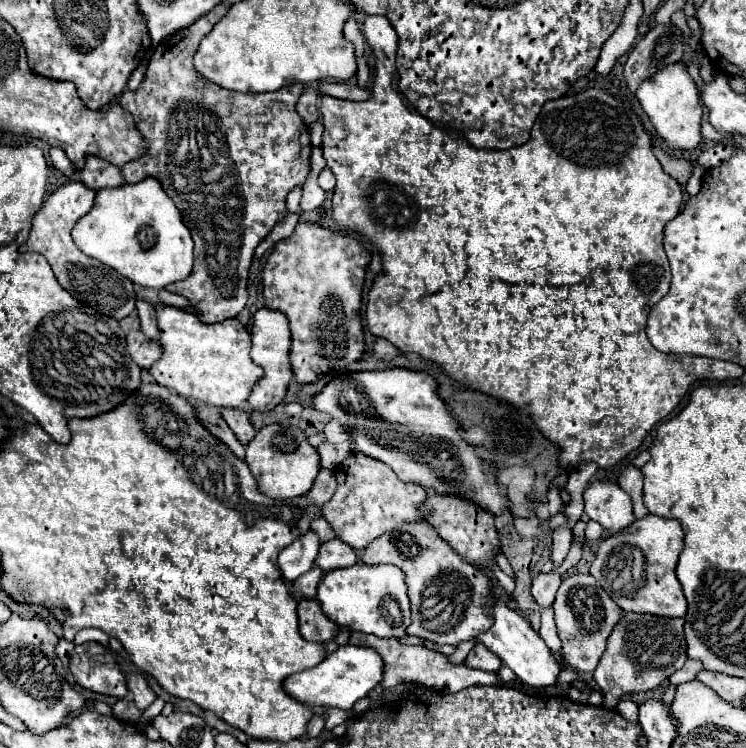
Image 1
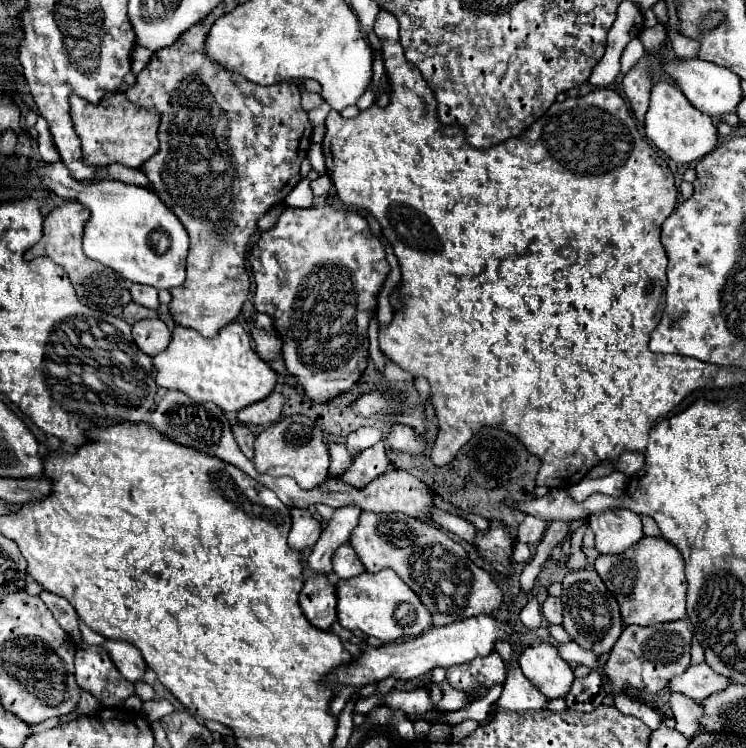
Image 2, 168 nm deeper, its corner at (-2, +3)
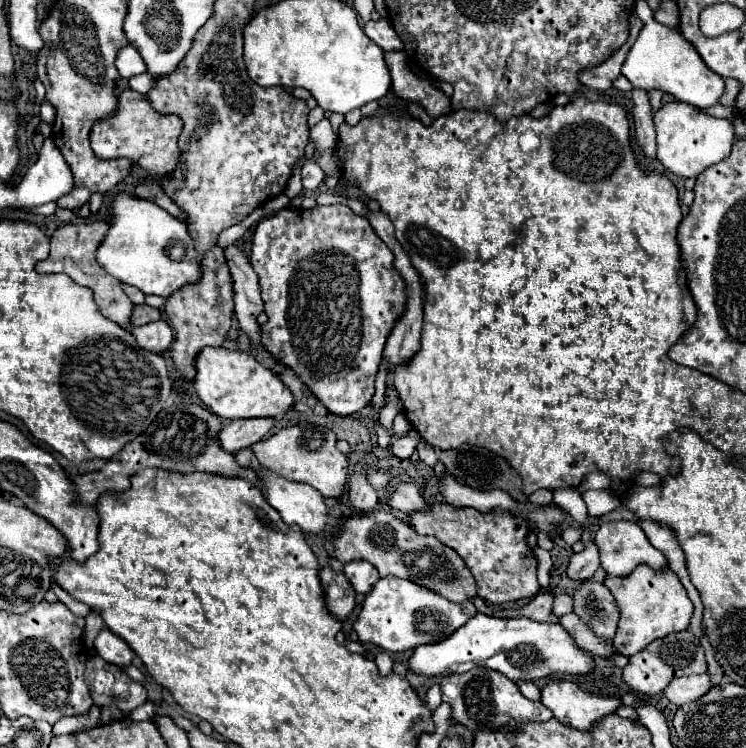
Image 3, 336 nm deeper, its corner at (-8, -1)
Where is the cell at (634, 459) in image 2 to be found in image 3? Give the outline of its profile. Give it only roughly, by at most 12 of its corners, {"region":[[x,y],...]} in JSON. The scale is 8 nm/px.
{"region":[[589,473],[575,491],[607,489],[609,477],[603,473]]}

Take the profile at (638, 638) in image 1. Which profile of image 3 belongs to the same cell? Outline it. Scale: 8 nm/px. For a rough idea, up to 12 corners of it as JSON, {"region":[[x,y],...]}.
{"region":[[687,629],[629,657],[625,683],[657,695],[673,677],[707,671]]}

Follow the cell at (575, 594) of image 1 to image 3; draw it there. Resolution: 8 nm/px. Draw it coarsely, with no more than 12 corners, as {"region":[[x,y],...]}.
{"region":[[583,581],[575,613],[599,635],[615,637],[617,605],[603,583]]}

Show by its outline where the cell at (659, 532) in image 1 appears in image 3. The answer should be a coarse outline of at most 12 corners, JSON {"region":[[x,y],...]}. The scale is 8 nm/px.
{"region":[[639,565],[605,585],[619,607],[613,642],[631,657],[685,631],[693,603],[669,567]]}

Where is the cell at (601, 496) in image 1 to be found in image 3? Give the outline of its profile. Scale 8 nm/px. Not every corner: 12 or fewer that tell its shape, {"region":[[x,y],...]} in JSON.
{"region":[[609,521],[595,533],[601,567],[627,577],[641,563],[667,567],[639,523]]}

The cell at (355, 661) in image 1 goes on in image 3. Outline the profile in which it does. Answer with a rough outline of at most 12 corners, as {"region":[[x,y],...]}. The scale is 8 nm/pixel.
{"region":[[477,613],[417,647],[417,675],[487,667],[513,683],[587,675],[559,623]]}

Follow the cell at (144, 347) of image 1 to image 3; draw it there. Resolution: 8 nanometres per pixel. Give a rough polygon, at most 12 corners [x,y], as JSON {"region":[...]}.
{"region":[[165,319],[131,327],[137,345],[167,351],[173,331]]}

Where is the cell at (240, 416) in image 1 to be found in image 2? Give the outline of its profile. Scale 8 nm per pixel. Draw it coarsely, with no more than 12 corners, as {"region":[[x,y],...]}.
{"region":[[241,423],[231,427],[237,445],[251,459],[253,431]]}

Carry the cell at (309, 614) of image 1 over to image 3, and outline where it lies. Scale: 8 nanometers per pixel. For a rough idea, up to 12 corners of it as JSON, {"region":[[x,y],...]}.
{"region":[[321,569],[329,611],[345,619],[357,593],[343,571]]}

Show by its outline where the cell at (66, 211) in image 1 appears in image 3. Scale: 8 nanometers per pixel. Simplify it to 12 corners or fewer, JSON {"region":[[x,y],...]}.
{"region":[[63,225],[37,273],[65,273],[129,327],[133,303],[97,261],[109,225]]}

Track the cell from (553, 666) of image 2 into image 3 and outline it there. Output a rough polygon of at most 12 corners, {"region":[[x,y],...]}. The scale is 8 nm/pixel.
{"region":[[553,679],[541,703],[559,723],[591,731],[621,707]]}

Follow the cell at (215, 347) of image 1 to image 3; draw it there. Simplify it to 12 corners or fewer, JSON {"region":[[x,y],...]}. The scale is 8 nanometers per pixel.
{"region":[[241,351],[197,357],[193,391],[221,419],[279,417],[295,403]]}

